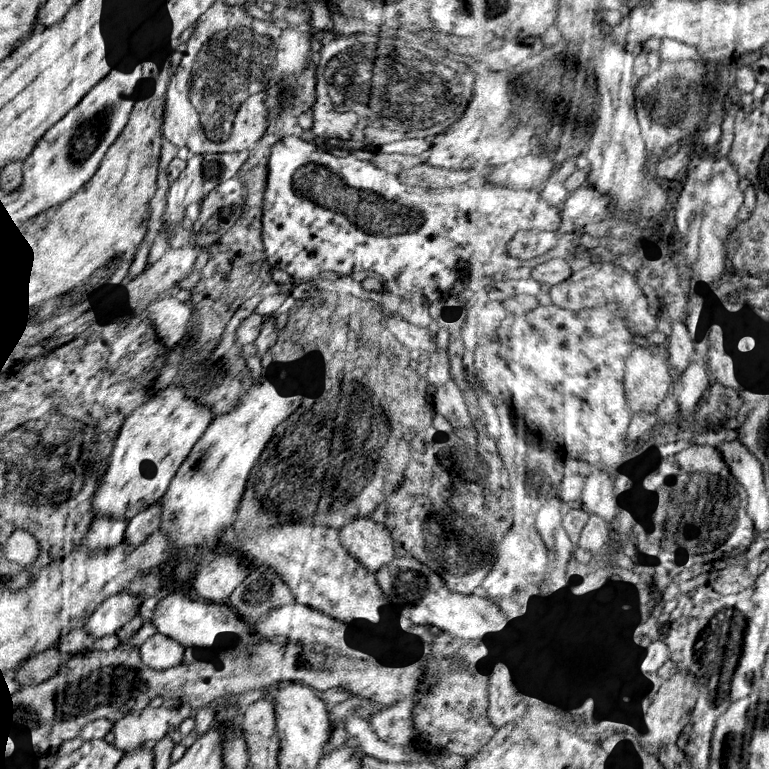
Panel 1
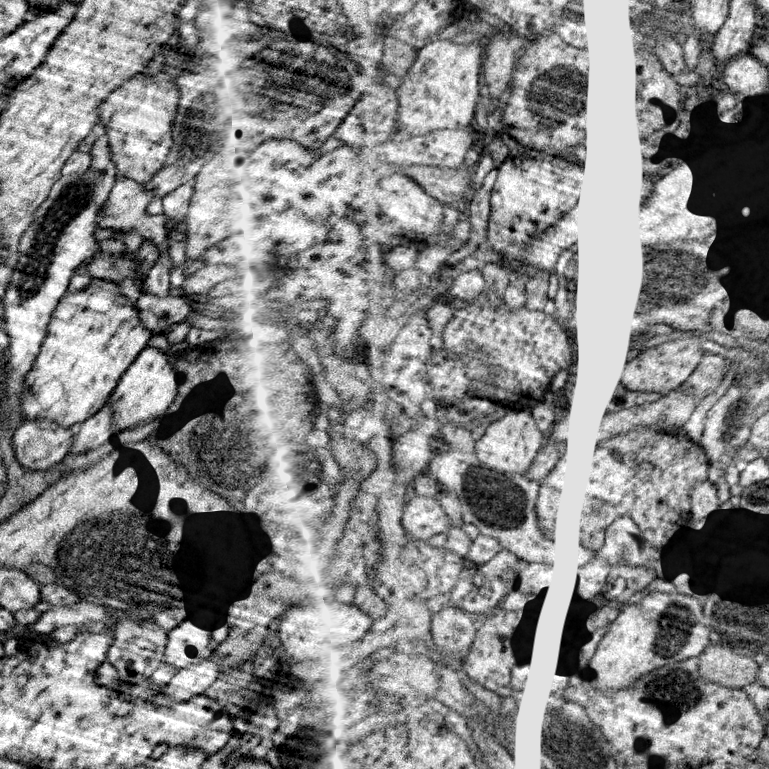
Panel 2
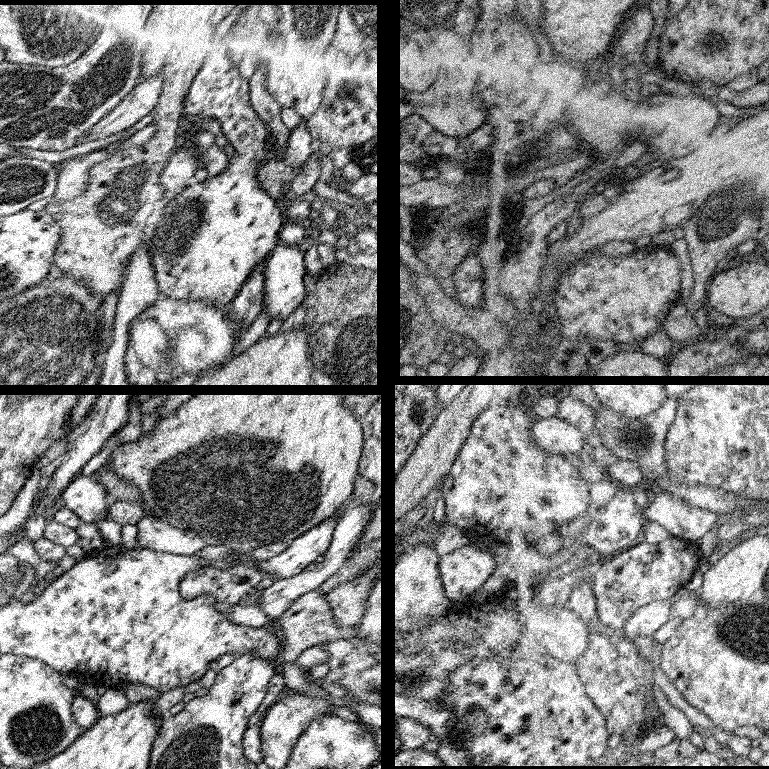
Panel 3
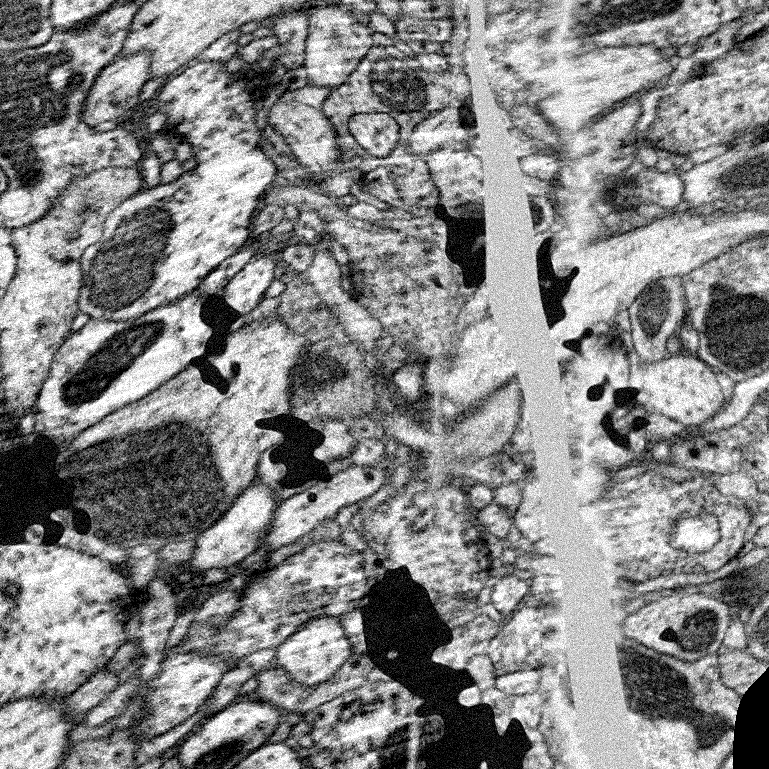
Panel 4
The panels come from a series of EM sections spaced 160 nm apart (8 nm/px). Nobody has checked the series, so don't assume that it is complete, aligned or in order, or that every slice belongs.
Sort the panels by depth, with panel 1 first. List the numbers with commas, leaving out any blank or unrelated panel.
1, 2, 3, 4

